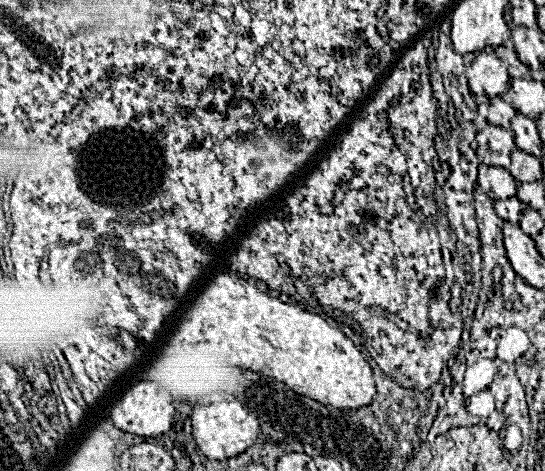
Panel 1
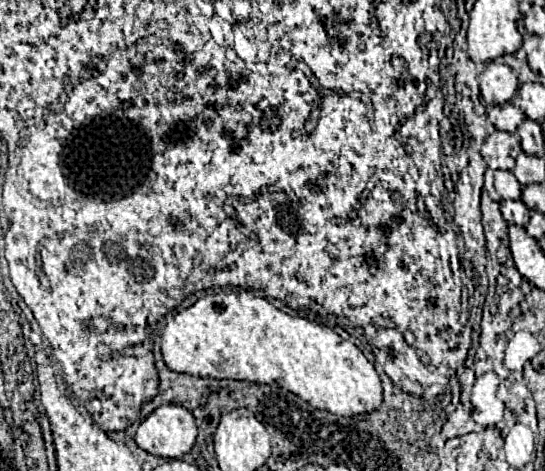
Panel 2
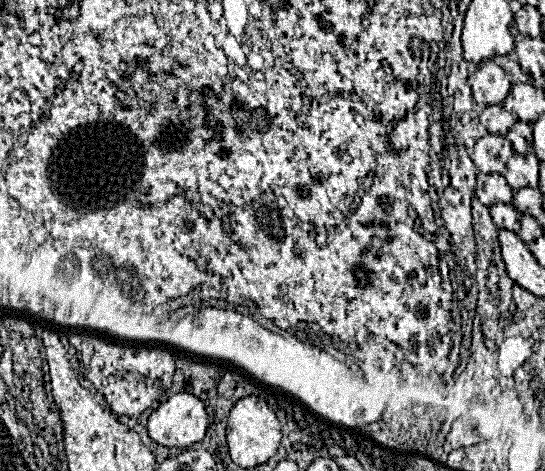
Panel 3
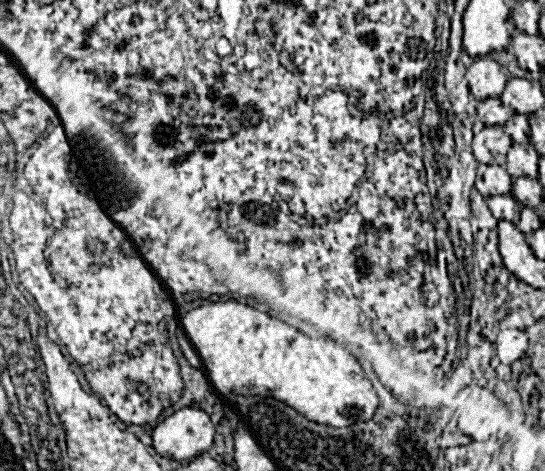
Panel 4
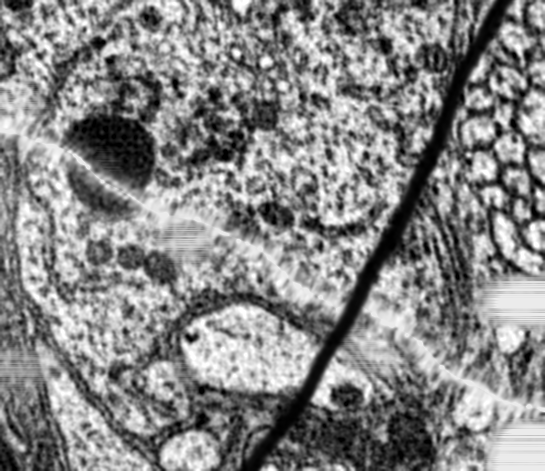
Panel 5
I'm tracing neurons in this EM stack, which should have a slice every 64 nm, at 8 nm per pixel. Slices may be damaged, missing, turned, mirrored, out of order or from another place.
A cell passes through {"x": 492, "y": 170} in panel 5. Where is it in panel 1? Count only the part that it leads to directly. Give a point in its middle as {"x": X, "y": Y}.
{"x": 500, "y": 185}

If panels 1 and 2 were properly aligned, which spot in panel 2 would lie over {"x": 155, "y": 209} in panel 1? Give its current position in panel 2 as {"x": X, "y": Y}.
{"x": 141, "y": 198}

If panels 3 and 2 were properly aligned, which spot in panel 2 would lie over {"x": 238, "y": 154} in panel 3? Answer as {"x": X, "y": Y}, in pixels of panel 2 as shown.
{"x": 246, "y": 151}

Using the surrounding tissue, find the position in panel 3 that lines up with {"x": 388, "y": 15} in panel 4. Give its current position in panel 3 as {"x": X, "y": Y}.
{"x": 391, "y": 18}

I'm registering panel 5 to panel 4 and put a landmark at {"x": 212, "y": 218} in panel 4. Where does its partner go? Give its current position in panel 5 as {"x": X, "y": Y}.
{"x": 235, "y": 218}

